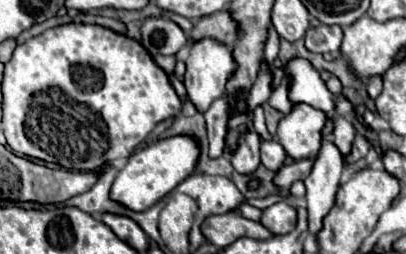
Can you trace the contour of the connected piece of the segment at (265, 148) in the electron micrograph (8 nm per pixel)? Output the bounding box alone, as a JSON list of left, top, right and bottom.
[261,140,285,172]

